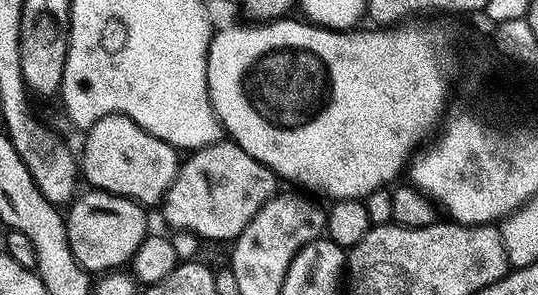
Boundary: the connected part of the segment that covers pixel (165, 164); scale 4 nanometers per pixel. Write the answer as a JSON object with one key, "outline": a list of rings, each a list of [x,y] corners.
{"outline":[[[126,116],[99,118],[84,133],[85,149],[79,152],[79,170],[90,189],[125,196],[142,206],[160,205],[165,192],[177,176],[178,149],[155,138],[143,126]]]}

